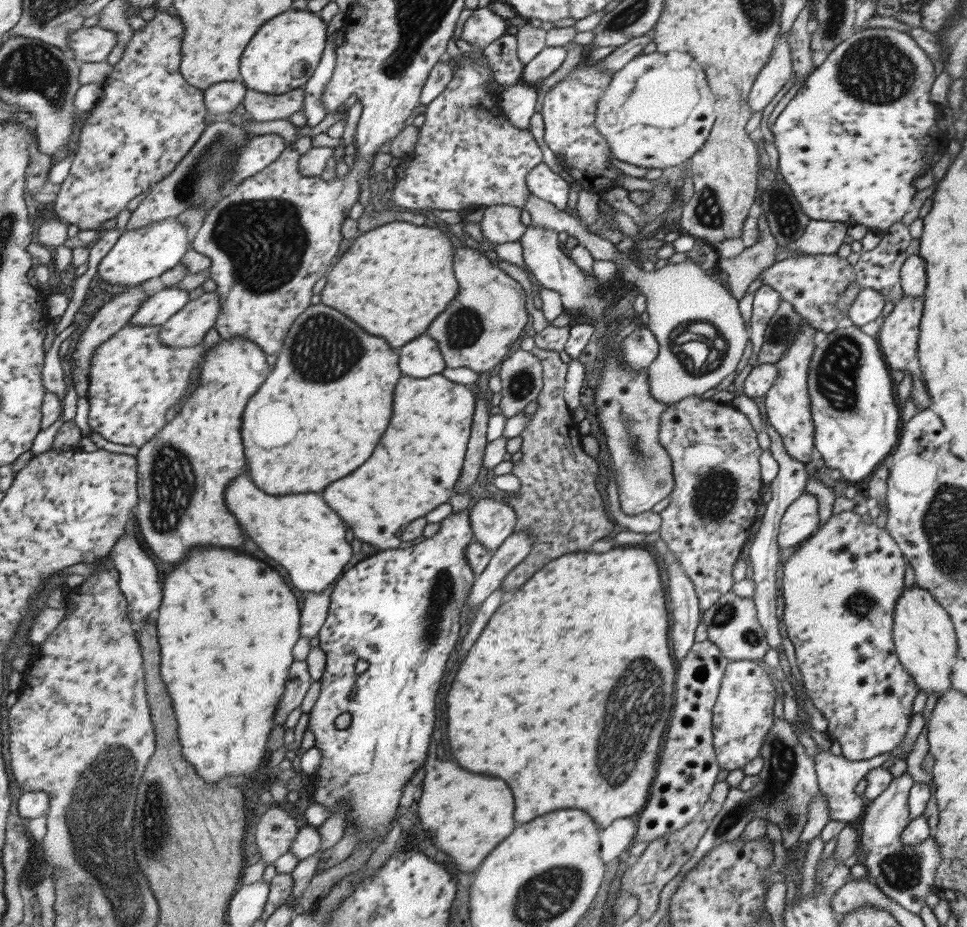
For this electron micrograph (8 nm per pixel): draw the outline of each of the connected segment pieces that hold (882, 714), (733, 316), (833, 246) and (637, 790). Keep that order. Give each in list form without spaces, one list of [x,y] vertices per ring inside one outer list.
[[[842,511],[832,514],[816,530],[797,546],[786,552],[782,566],[781,595],[784,598],[783,623],[786,624],[787,636],[794,645],[798,670],[802,674],[806,692],[814,706],[828,719],[827,733],[833,740],[840,743],[842,756],[849,761],[863,761],[874,758],[876,755],[884,754],[895,749],[906,736],[912,715],[912,703],[918,694],[919,688],[912,675],[902,666],[898,655],[894,650],[892,636],[893,610],[897,598],[902,594],[904,586],[904,575],[907,560],[903,556],[901,548],[894,542],[886,528],[880,528],[875,522],[868,524],[862,517],[853,511]]]
[[[530,193],[527,201],[525,202],[525,209],[531,214],[531,224],[536,226],[541,226],[543,229],[552,229],[557,233],[559,232],[567,232],[569,236],[576,237],[579,241],[579,244],[584,245],[590,252],[595,260],[613,260],[617,262],[619,269],[621,270],[621,276],[624,279],[632,280],[634,284],[639,288],[642,294],[646,297],[646,312],[650,315],[648,318],[648,329],[652,332],[652,335],[656,337],[656,340],[659,344],[659,353],[658,357],[652,362],[652,365],[647,369],[648,375],[648,384],[650,387],[650,394],[652,398],[655,398],[658,402],[663,402],[664,404],[674,405],[676,402],[680,402],[680,400],[684,398],[688,398],[689,396],[701,396],[706,390],[710,390],[710,388],[715,388],[728,376],[736,371],[738,364],[740,364],[740,360],[742,360],[742,356],[744,356],[744,350],[746,350],[746,344],[748,344],[749,340],[749,332],[747,324],[744,322],[742,316],[739,312],[739,300],[736,300],[732,293],[730,293],[729,289],[726,287],[726,284],[722,283],[714,273],[709,274],[704,271],[703,265],[697,265],[696,263],[692,263],[689,261],[682,261],[678,264],[667,264],[664,267],[660,268],[656,271],[644,271],[642,266],[636,259],[634,259],[634,255],[631,252],[619,252],[615,245],[594,233],[584,229],[580,222],[576,217],[572,217],[570,213],[566,210],[560,210],[556,208],[551,202],[546,202],[534,194]]]
[[[810,219],[804,234],[785,247],[778,246],[778,251],[800,250],[802,255],[834,254],[842,246],[846,230],[843,222]]]
[[[616,548],[604,554],[566,554],[552,562],[548,562],[542,570],[538,570],[506,604],[502,604],[482,630],[468,656],[464,658],[454,684],[448,690],[448,738],[454,760],[474,772],[486,774],[506,780],[514,794],[514,820],[530,822],[536,816],[546,812],[562,810],[562,808],[578,808],[592,816],[592,820],[601,829],[610,826],[618,818],[636,816],[648,802],[650,788],[656,776],[658,756],[660,756],[660,740],[664,728],[669,724],[675,703],[674,689],[677,664],[670,655],[669,628],[670,618],[666,610],[666,594],[662,592],[660,568],[650,552],[640,548]]]

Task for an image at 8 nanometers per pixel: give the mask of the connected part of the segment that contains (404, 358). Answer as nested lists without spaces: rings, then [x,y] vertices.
[[[422,334],[398,350],[400,371],[414,378],[428,378],[441,374],[446,368],[437,342],[427,334]]]

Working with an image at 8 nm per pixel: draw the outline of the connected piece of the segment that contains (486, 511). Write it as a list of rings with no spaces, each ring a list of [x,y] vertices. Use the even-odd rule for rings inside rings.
[[[498,497],[480,499],[469,512],[469,521],[473,532],[473,542],[479,542],[489,552],[496,552],[502,543],[510,536],[516,526],[517,514],[509,504]]]

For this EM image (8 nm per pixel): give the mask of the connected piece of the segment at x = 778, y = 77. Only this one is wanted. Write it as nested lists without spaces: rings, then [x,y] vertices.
[[[778,37],[770,60],[758,73],[748,97],[751,112],[764,110],[790,80],[792,72],[793,62],[787,37]]]

